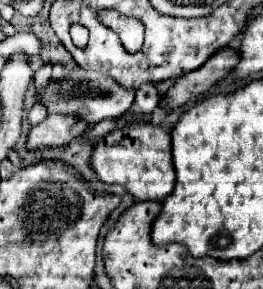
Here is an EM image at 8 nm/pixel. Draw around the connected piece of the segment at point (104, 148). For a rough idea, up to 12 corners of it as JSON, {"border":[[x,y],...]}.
{"border":[[133,123],[99,139],[99,181],[139,201],[175,185],[171,137]]}

